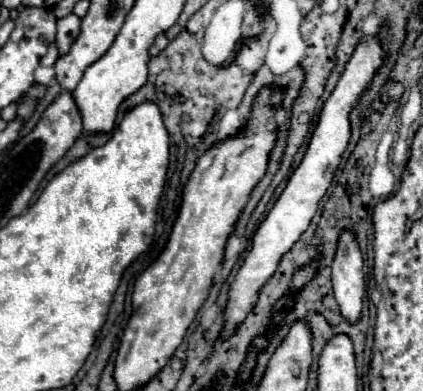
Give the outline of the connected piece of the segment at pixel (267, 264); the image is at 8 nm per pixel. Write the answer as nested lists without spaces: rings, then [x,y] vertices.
[[[370,36],[366,42],[360,42],[350,58],[350,62],[346,64],[344,74],[340,76],[334,92],[330,94],[330,98],[326,100],[322,112],[320,112],[320,120],[318,126],[312,134],[312,140],[308,144],[308,150],[300,162],[300,166],[294,170],[294,174],[290,176],[282,196],[276,200],[276,204],[272,206],[272,210],[268,212],[266,220],[260,224],[254,240],[252,240],[252,252],[246,256],[242,268],[238,270],[232,288],[230,288],[230,300],[228,306],[224,310],[224,328],[222,328],[222,338],[232,336],[234,328],[246,318],[246,314],[250,312],[250,302],[256,300],[260,288],[264,286],[264,282],[274,274],[282,254],[286,254],[292,244],[300,238],[300,234],[308,228],[312,216],[318,210],[318,202],[322,200],[322,196],[326,194],[332,176],[340,164],[340,156],[350,140],[350,122],[348,122],[348,112],[352,110],[352,106],[356,104],[356,100],[360,98],[360,94],[370,86],[374,72],[378,70],[378,66],[382,64],[384,52],[382,46],[378,42],[376,36]]]

